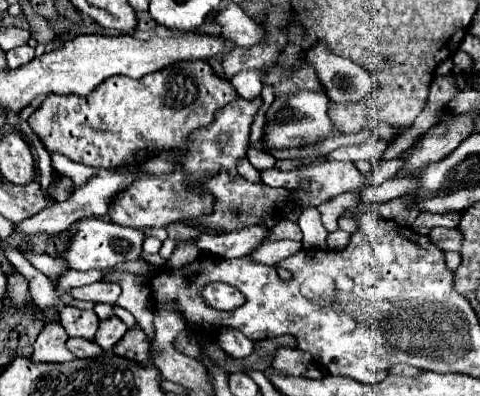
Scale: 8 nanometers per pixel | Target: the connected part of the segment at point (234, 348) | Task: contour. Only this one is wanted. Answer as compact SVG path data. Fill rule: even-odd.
M221 328L215 340L229 356L235 356L235 358L245 358L253 350L253 342L243 332L237 332L235 328Z

